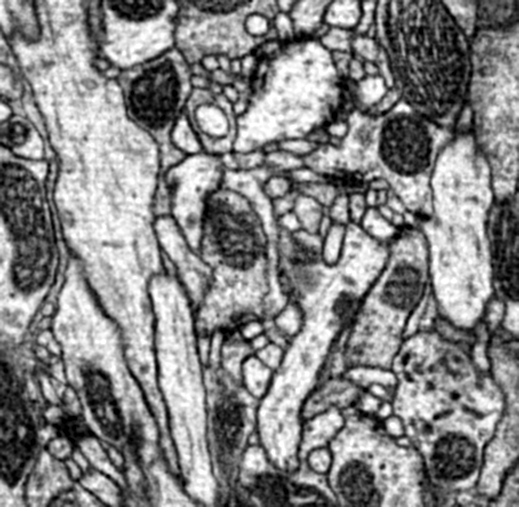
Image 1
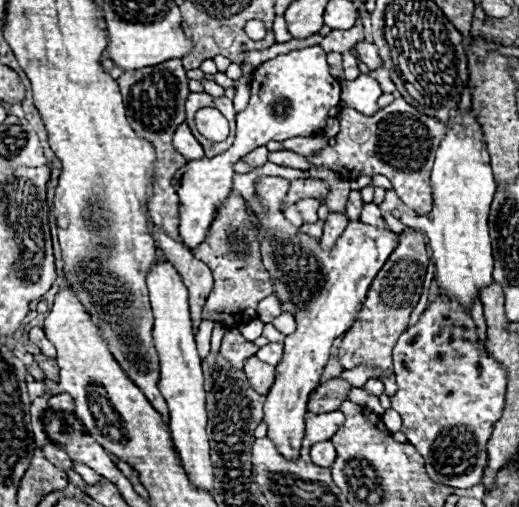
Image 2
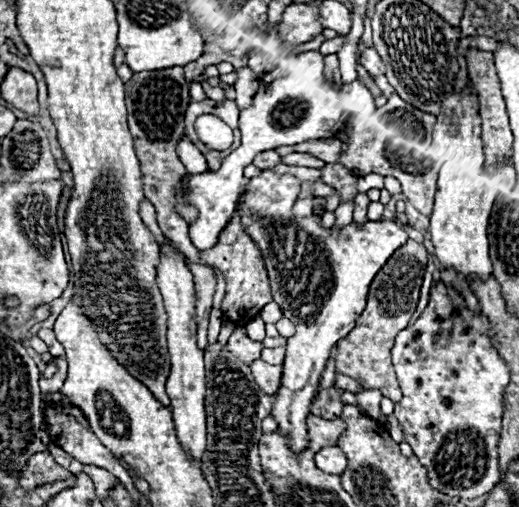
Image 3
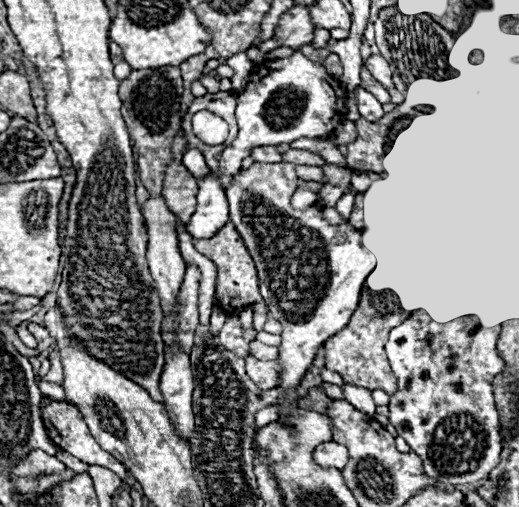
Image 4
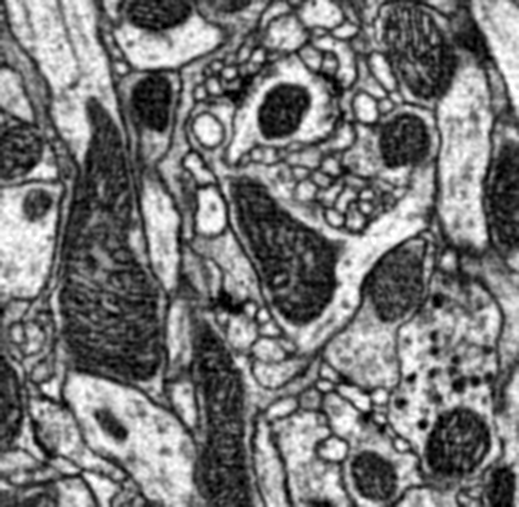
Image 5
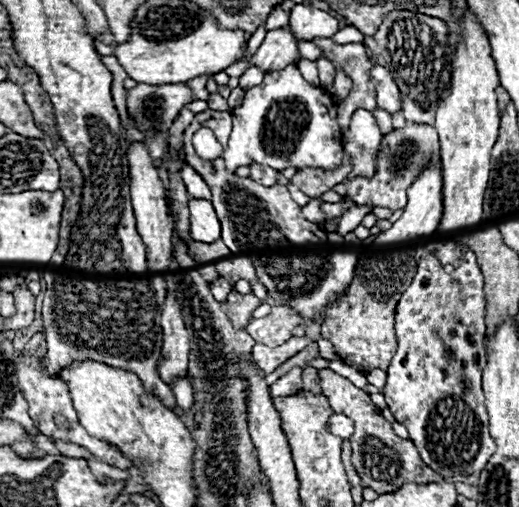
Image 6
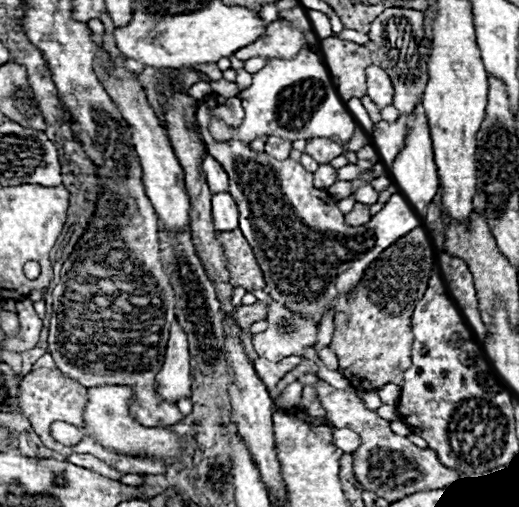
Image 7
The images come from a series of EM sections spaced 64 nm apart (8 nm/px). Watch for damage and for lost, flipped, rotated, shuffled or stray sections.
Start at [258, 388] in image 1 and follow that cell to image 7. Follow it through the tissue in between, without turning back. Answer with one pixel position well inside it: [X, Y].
[271, 372]

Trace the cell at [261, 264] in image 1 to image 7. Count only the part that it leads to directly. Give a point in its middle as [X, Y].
[239, 257]

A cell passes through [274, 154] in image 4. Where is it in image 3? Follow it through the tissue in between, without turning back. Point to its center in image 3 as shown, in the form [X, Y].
[267, 160]

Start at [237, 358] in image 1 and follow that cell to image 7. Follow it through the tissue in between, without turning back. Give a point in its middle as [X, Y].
[244, 316]

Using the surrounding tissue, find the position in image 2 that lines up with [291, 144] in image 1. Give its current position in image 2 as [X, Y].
[288, 143]

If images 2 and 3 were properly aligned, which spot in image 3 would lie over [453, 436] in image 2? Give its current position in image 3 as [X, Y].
[458, 446]

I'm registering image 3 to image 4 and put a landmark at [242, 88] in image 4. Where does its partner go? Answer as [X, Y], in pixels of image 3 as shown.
[246, 96]

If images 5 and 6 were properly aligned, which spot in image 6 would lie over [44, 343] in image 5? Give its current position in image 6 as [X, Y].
[39, 318]

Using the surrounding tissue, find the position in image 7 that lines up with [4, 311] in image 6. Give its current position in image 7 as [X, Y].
[13, 335]

